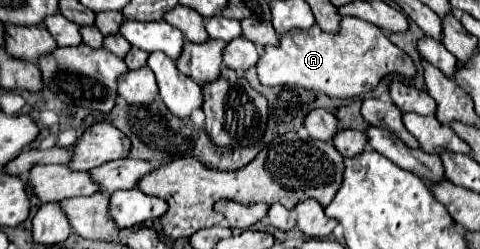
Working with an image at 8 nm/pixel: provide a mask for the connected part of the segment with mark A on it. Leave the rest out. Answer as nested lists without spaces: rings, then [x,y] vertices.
[[[343,16],[337,34],[327,34],[317,24],[309,30],[289,30],[281,36],[277,48],[265,46],[257,62],[257,72],[265,86],[301,86],[305,90],[329,94],[329,98],[367,94],[375,90],[387,74],[401,74],[407,80],[417,74],[413,60],[399,50],[381,28],[355,16]]]

